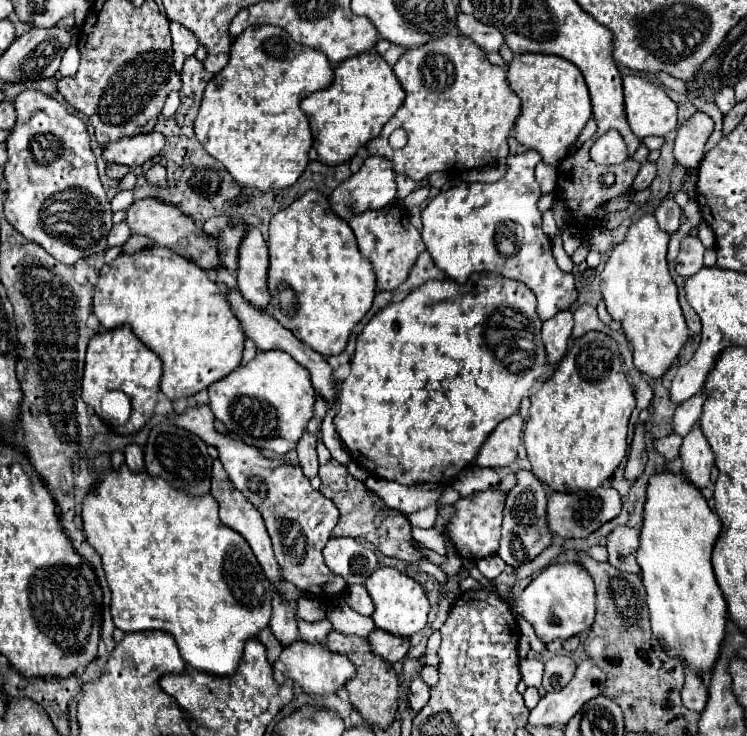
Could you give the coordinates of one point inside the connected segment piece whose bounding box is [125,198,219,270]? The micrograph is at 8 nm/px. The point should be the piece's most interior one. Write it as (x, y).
(165, 224)

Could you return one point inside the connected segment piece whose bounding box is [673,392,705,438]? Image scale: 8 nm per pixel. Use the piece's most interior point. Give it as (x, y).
(686, 415)

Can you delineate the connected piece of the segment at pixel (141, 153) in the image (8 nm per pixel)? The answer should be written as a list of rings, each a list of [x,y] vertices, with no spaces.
[[[149,132],[149,134],[125,138],[125,140],[119,140],[117,144],[111,144],[107,148],[107,154],[111,162],[137,168],[147,160],[159,156],[163,146],[165,146],[165,136],[159,132]]]

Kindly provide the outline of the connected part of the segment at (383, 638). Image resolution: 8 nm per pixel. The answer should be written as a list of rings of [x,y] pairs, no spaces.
[[[375,628],[369,636],[367,636],[367,642],[371,646],[371,652],[375,652],[377,656],[385,658],[387,662],[399,662],[403,660],[403,656],[409,652],[409,638],[399,638],[399,636],[393,636],[385,630],[379,630]]]

